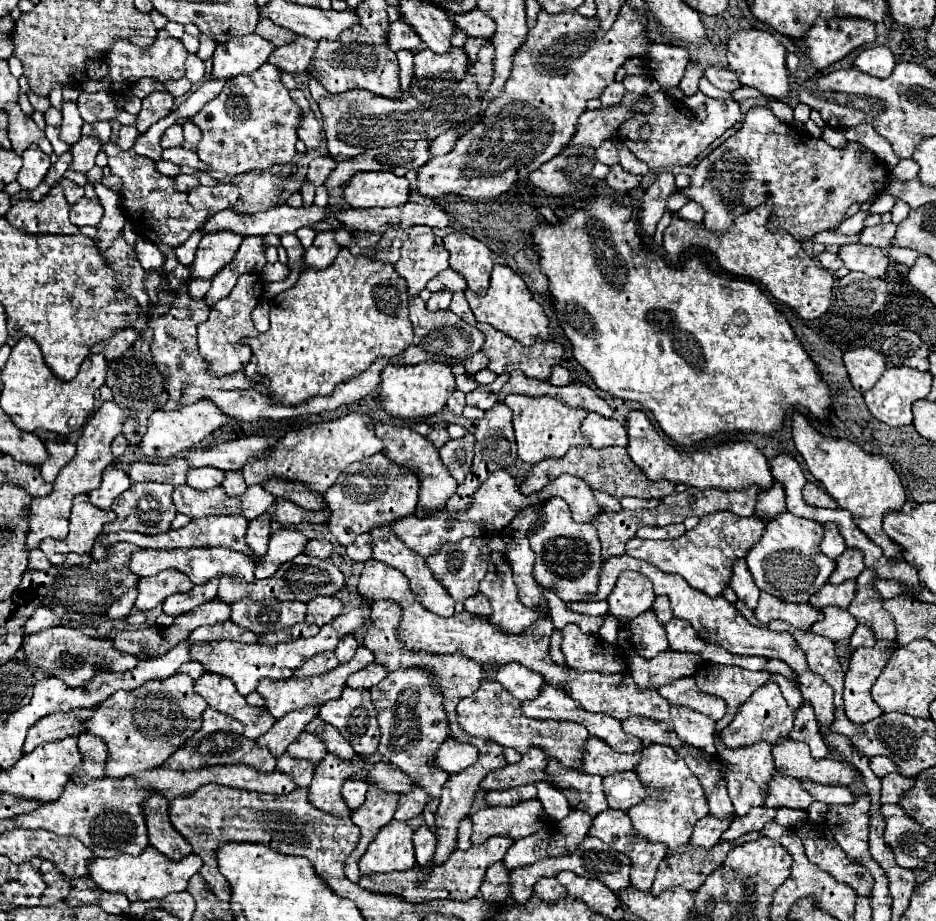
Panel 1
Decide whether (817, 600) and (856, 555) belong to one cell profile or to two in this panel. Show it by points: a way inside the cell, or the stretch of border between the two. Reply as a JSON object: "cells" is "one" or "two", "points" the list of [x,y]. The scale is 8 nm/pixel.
{"cells":"two","points":[[828,583],[833,585],[840,585],[846,582],[846,580],[856,579]]}

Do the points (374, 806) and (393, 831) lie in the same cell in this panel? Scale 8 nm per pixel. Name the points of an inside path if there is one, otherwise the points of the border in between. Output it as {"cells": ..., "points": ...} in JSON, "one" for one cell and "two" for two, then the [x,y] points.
{"cells":"two","points":[[361,875],[359,869],[360,858],[366,853],[368,846],[376,838],[380,828],[383,828],[393,819]]}

